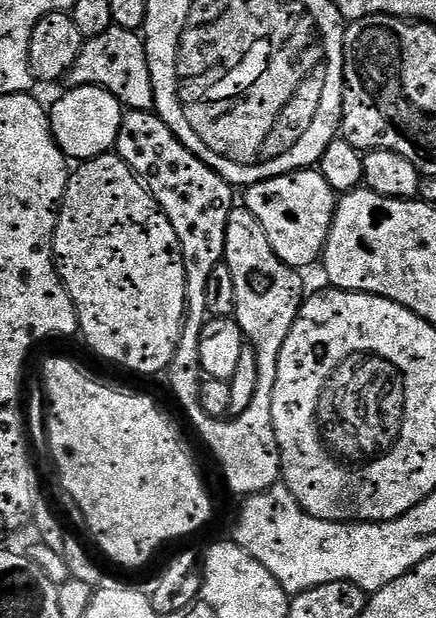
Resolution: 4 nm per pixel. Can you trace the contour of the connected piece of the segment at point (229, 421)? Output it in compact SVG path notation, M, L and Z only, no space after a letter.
M244 206L235 207L230 214L228 222L228 230L226 231L226 258L225 261L228 270L232 270L232 283L236 285L236 310L234 311L233 319L238 321L240 330L246 338L247 345L256 354L256 394L252 398L251 404L248 405L248 410L244 410L244 414L239 416L230 416L219 421L219 424L210 424L203 434L202 440L210 447L212 455L218 459L218 464L222 467L222 476L226 479L226 484L232 491L238 495L238 498L248 496L259 496L261 492L266 492L274 487L275 484L282 480L282 459L280 458L280 446L276 442L276 430L272 426L272 390L276 390L276 370L280 366L280 346L284 346L284 338L288 338L288 330L292 330L292 322L296 322L298 317L298 309L302 306L304 299L304 291L302 292L302 276L303 273L296 268L289 266L278 257L276 250L272 250L272 242L268 242L268 234L264 234L264 226L260 226L260 222L250 213Z

